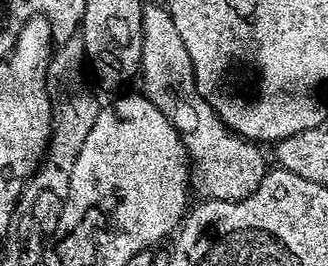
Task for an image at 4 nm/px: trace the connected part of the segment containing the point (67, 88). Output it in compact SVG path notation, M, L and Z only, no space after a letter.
M74 34L70 40L64 41L60 45L61 53L54 55L51 60L51 80L57 83L57 92L55 88L55 103L53 106L53 131L49 134L49 146L45 149L45 158L37 165L36 172L29 177L29 181L23 186L23 190L19 194L17 199L17 212L21 214L32 213L33 207L35 206L35 198L39 198L39 194L43 194L43 190L51 190L51 194L59 194L63 198L67 194L67 186L71 186L71 170L75 167L75 158L79 158L79 150L83 150L83 142L87 142L87 134L91 134L91 126L95 126L95 118L99 118L99 110L103 107L102 101L97 101L97 96L93 93L93 88L89 85L89 80L85 77L85 72L87 73L87 61L85 59L85 43L81 41L80 35Z

